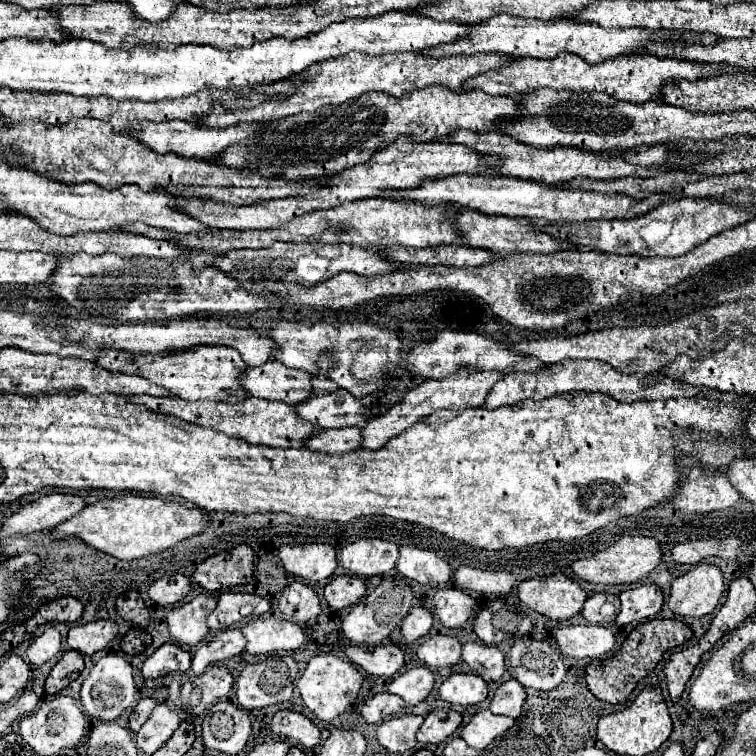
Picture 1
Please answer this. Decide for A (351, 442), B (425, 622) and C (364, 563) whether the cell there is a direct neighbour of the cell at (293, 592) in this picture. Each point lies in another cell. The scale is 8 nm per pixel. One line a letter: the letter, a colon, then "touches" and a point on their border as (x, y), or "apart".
A: apart
B: apart
C: apart

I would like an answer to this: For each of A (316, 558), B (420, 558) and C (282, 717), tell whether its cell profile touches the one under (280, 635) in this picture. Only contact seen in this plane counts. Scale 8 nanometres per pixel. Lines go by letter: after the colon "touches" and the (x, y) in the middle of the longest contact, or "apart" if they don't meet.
A: apart
B: apart
C: apart

